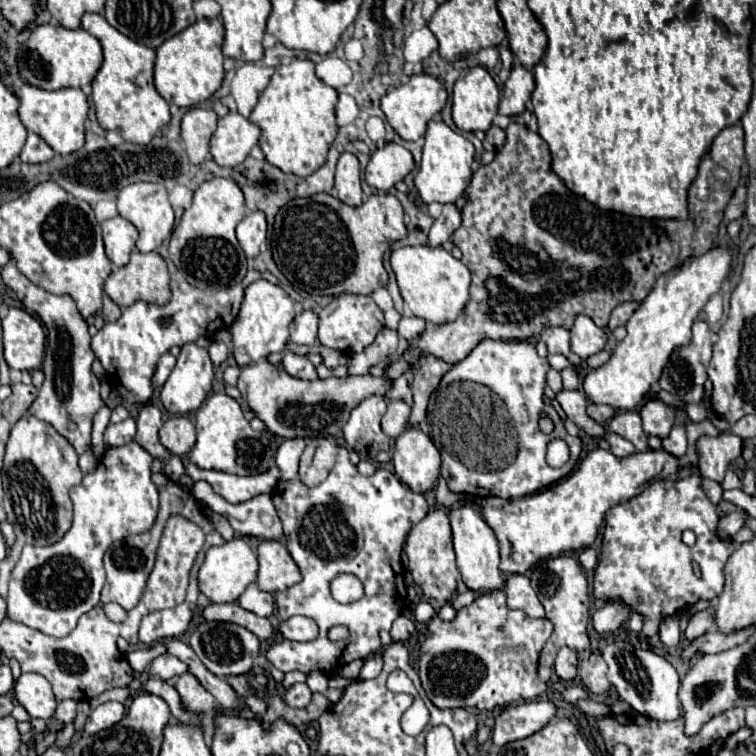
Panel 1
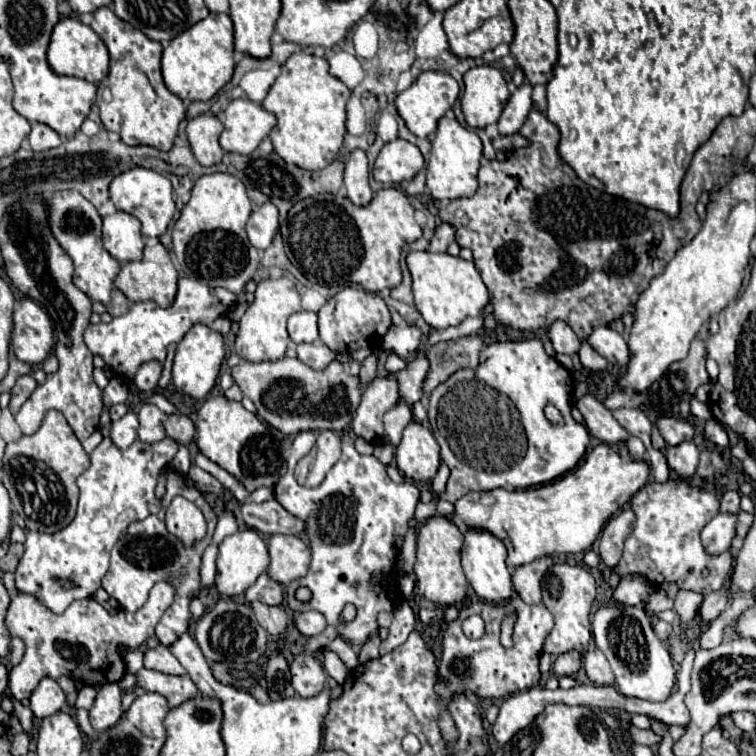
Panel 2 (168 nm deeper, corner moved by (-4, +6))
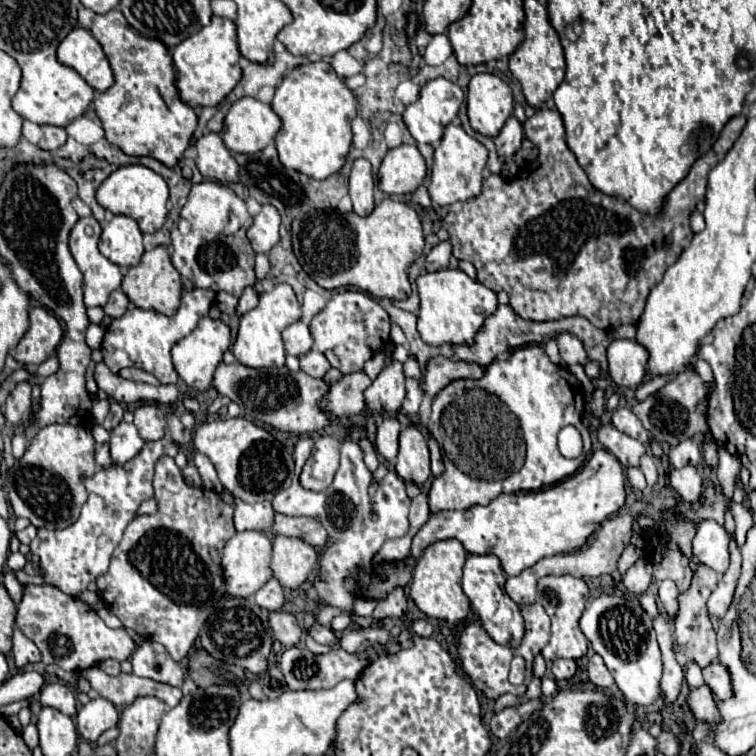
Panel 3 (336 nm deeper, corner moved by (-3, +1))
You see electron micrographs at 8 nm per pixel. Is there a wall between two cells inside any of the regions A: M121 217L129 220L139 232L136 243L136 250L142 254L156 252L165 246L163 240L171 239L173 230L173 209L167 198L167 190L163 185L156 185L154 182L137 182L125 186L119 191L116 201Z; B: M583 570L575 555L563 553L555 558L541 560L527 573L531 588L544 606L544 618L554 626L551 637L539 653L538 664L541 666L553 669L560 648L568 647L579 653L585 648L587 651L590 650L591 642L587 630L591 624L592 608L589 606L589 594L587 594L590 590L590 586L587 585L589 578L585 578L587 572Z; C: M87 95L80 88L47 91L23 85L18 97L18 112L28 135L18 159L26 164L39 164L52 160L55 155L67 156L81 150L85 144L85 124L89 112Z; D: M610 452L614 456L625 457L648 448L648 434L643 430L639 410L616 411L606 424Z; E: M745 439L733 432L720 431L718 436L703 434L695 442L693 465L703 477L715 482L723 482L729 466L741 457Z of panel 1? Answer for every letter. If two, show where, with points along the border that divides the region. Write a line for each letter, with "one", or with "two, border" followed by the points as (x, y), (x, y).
A: one
B: one
C: two, border (28, 131), (34, 131), (56, 154)
D: two, border (607, 432), (612, 431), (624, 437), (636, 450)
E: one

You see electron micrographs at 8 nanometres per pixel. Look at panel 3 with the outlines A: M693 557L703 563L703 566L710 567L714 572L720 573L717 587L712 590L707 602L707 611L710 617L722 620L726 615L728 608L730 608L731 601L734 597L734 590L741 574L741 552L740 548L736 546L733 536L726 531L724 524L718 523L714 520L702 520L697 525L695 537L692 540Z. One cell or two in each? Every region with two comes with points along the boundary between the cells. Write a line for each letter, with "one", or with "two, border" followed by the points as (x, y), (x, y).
A: two, border (732, 537), (728, 545), (728, 565), (720, 573)

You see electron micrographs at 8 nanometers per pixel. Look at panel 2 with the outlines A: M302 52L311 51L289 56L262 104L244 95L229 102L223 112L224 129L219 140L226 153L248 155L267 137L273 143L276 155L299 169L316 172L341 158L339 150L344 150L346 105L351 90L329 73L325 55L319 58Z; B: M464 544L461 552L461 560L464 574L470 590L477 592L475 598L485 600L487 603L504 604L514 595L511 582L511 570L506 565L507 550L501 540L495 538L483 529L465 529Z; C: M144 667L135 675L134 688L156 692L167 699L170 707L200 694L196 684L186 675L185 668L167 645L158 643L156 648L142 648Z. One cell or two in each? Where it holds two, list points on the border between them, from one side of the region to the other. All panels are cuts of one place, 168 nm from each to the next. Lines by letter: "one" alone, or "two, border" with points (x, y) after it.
A: two, border (261, 105), (276, 118), (276, 122), (267, 134), (267, 137)
B: one
C: two, border (144, 668), (155, 669), (174, 675), (185, 675)

